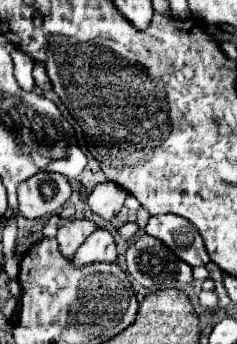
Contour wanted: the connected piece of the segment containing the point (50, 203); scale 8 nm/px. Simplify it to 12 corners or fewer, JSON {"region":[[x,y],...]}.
{"region":[[41,172],[19,184],[25,218],[57,212],[69,196],[65,176]]}

